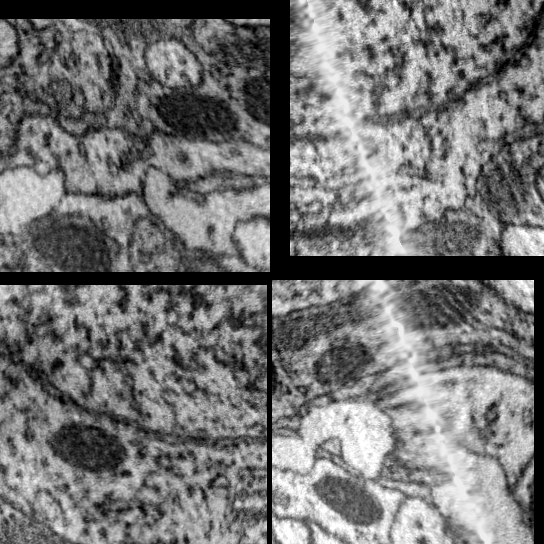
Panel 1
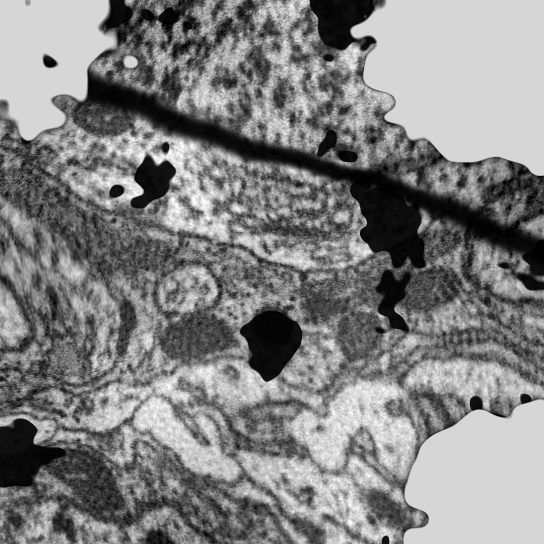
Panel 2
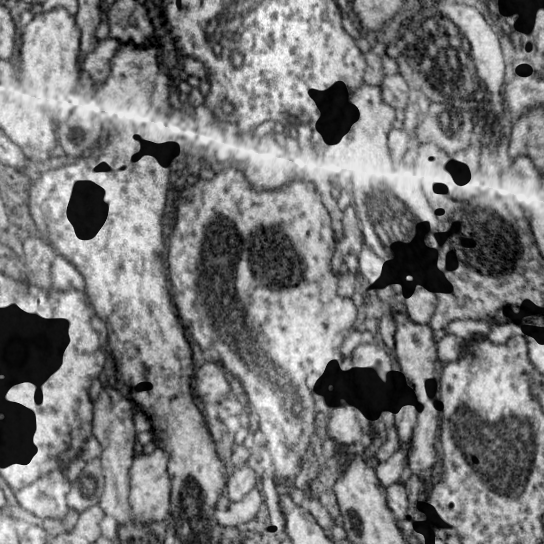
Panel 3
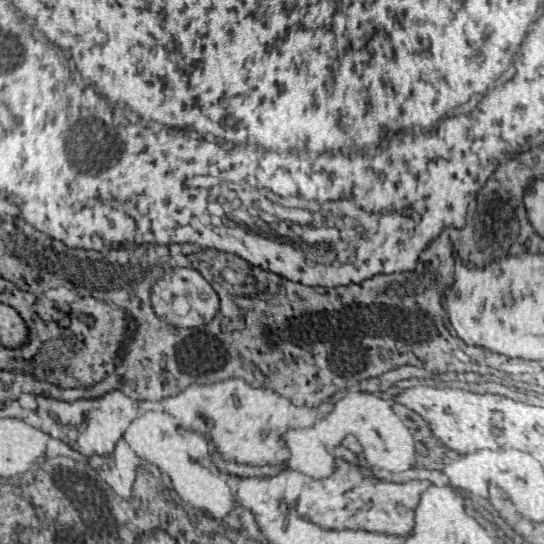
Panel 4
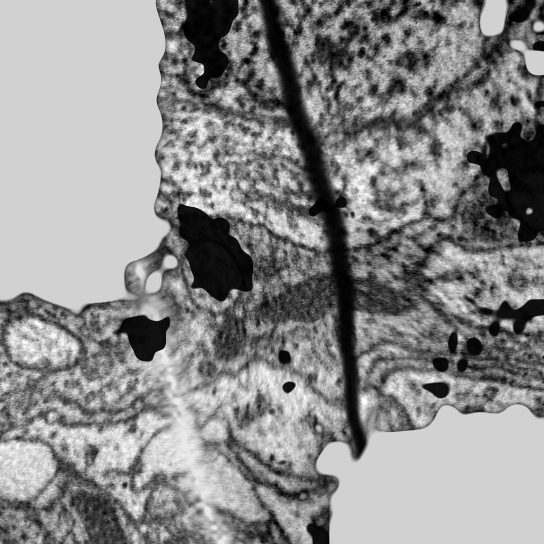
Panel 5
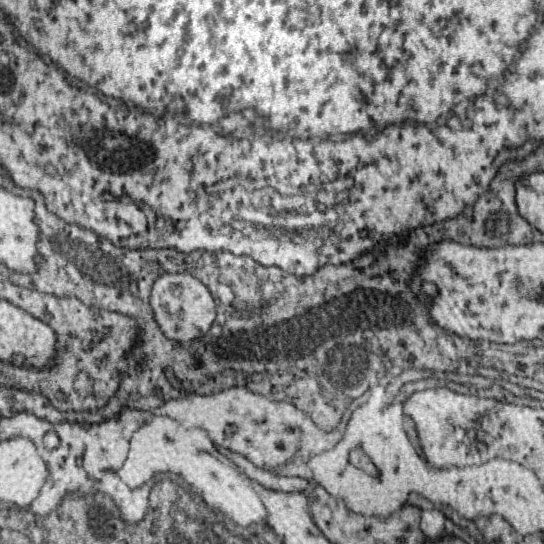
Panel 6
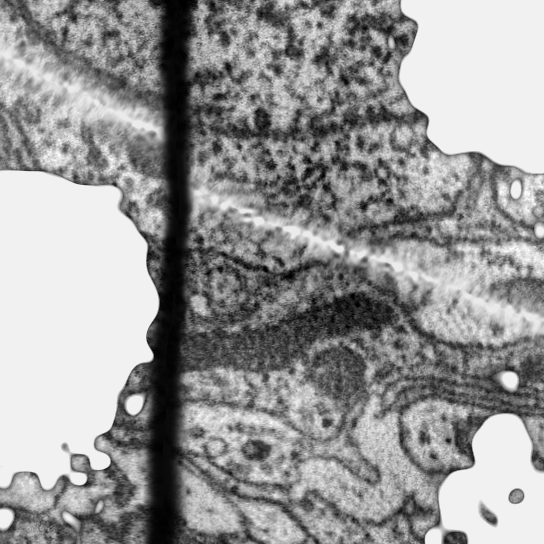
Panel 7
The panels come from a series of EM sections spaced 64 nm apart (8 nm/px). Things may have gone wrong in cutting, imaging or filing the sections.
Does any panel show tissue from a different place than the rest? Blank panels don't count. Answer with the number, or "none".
3

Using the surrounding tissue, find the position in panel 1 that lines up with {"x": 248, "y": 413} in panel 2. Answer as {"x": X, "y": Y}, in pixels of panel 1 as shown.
{"x": 258, "y": 192}

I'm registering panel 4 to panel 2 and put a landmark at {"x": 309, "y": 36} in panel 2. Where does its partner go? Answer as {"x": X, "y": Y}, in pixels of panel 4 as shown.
{"x": 324, "y": 4}

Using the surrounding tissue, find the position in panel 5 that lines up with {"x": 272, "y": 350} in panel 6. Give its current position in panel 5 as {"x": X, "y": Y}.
{"x": 288, "y": 315}

